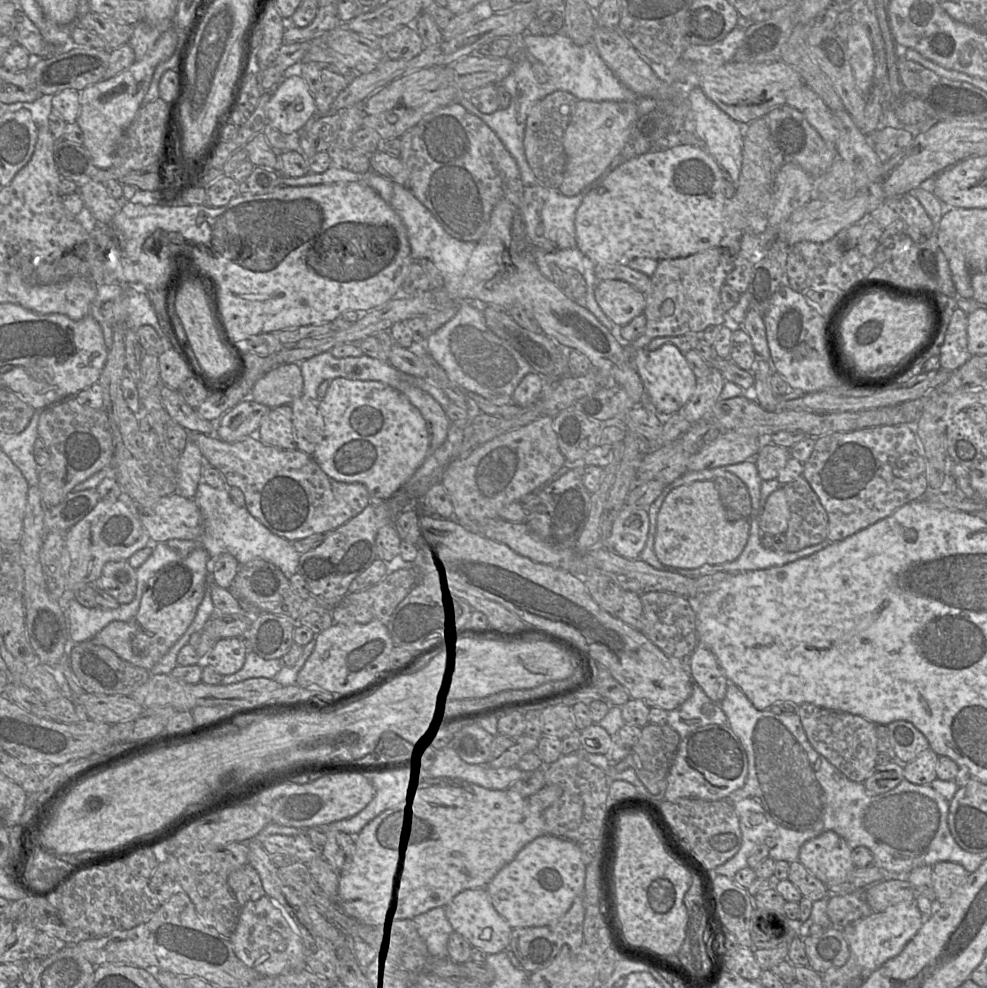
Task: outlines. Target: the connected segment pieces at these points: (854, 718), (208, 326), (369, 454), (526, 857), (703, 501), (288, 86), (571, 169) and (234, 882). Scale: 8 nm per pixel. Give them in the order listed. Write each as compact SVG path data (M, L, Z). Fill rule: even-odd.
M811 703L800 704L796 713L812 747L848 779L864 783L877 765L879 751L876 723L848 712L825 709Z
M186 281L181 286L175 298L175 311L196 359L213 382L220 383L236 376L241 370L240 360L221 336L206 294L199 283Z
M336 378L330 381L325 396L318 402L318 408L324 421L324 433L312 457L330 478L365 485L371 502L391 498L429 454L429 432L423 416L403 393L388 384Z
M547 833L524 846L486 888L494 908L512 928L546 926L582 897L586 869L579 844Z
M697 481L673 489L665 498L657 518L654 552L661 563L675 568L721 564L739 557L749 533L749 520L732 517L714 482Z
M301 76L285 77L267 103L267 125L282 134L302 129L316 114L314 94Z
M578 100L563 137L566 167L558 190L576 196L596 181L623 151L637 118L634 102Z
M249 864L233 870L227 882L240 906L265 895L258 872Z

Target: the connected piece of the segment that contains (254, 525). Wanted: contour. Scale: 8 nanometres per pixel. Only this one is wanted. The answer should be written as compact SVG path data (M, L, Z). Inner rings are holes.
M201 482L198 485L195 498L203 518L203 534L196 540L172 539L166 544L180 556L187 556L193 550L204 549L210 560L221 554L230 554L238 561L240 566L253 560L265 560L278 567L290 579L298 574L300 555L290 542L273 534L246 509L235 505L224 490L217 490Z

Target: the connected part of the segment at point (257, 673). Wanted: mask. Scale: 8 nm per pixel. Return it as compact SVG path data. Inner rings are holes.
M248 652L243 667L234 674L223 676L221 684L229 685L252 678L274 679L282 668L281 659L266 660Z

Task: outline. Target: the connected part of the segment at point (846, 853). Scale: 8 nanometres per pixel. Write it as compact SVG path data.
M826 831L806 841L798 861L825 885L842 882L853 870L852 849L834 831Z

